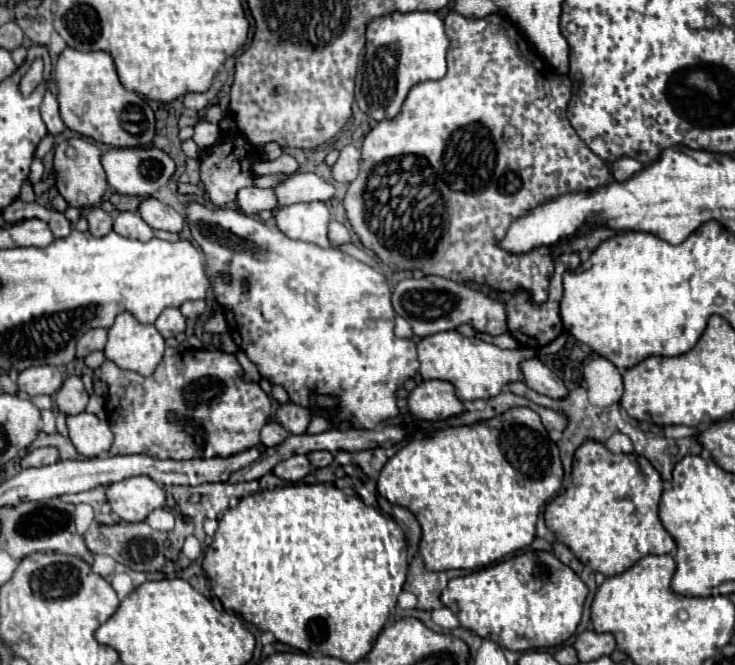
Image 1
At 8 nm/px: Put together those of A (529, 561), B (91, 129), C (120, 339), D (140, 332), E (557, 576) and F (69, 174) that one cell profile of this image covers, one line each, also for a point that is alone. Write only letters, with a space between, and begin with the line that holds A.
A E
B
C D
F

